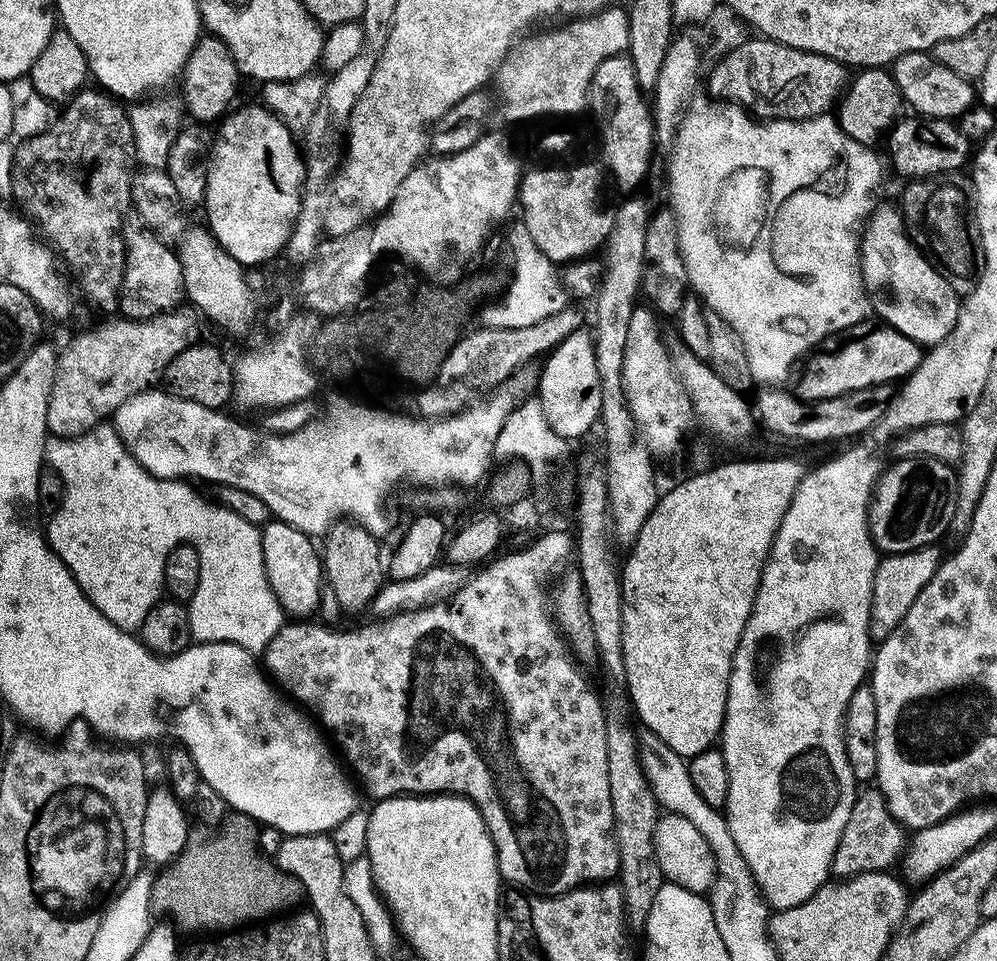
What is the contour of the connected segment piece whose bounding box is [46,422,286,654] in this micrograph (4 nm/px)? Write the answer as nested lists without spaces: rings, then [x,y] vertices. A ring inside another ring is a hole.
[[[101,422],[80,436],[52,438],[46,444],[46,464],[58,473],[64,483],[62,506],[47,517],[48,547],[70,570],[86,598],[114,626],[135,633],[146,614],[161,599],[164,586],[166,554],[179,544],[193,544],[200,555],[198,590],[187,601],[193,641],[205,644],[237,644],[253,654],[263,653],[264,647],[278,634],[286,622],[286,613],[266,578],[260,528],[238,518],[234,510],[215,499],[207,500],[187,479],[163,480],[151,476],[120,440],[111,423]]]

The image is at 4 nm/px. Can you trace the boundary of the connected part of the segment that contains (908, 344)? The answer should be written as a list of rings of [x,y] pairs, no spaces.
[[[887,326],[879,327],[865,336],[852,336],[837,348],[828,348],[825,352],[818,353],[805,366],[799,391],[809,401],[815,402],[827,400],[830,390],[836,394],[843,394],[852,392],[855,388],[871,388],[888,382],[884,380],[899,381],[901,378],[911,376],[922,359],[921,345],[915,344],[913,340],[906,338],[906,334],[898,330]]]

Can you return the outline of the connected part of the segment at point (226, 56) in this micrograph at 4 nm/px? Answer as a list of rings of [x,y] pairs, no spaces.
[[[211,34],[201,35],[196,41],[194,50],[190,50],[190,58],[186,58],[183,73],[178,80],[182,107],[195,123],[215,125],[223,121],[224,117],[229,115],[233,105],[237,103],[235,102],[236,91],[239,90],[240,83],[242,83],[240,71],[226,42]]]

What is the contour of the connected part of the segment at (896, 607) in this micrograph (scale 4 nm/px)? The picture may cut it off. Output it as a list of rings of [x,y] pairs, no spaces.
[[[929,546],[909,552],[890,552],[879,557],[872,587],[870,632],[873,637],[883,638],[890,635],[900,625],[902,618],[906,618],[910,606],[914,606],[920,591],[940,569],[942,555],[940,556],[938,549],[939,547]]]

